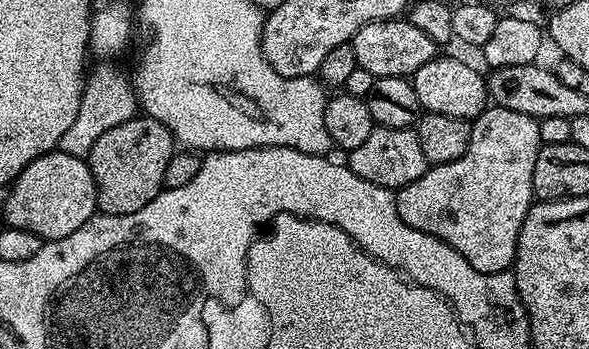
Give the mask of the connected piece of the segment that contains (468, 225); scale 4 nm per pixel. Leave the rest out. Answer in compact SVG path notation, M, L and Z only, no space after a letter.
M492 104L471 122L469 147L465 155L461 155L461 159L428 167L421 179L413 179L413 183L395 193L397 215L405 223L409 223L409 227L417 227L417 231L425 231L449 243L449 247L453 247L457 255L465 255L465 260L469 262L469 267L473 267L473 271L508 272L515 264L519 232L535 197L533 163L537 163L540 148L539 121L536 118Z

